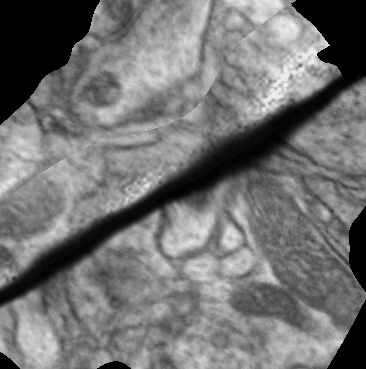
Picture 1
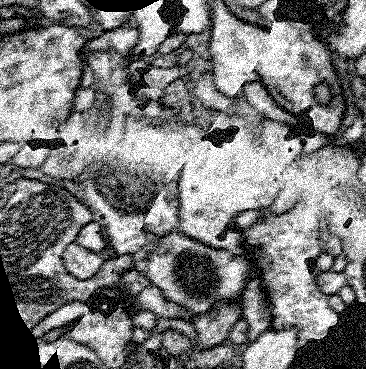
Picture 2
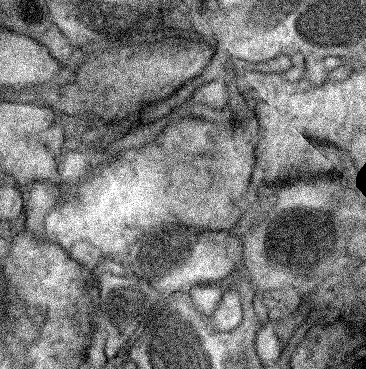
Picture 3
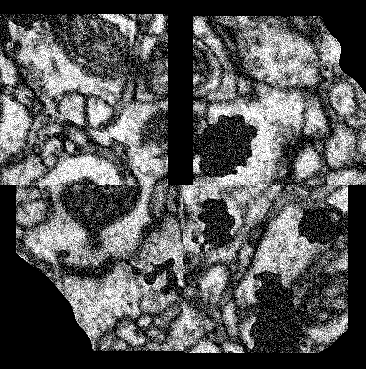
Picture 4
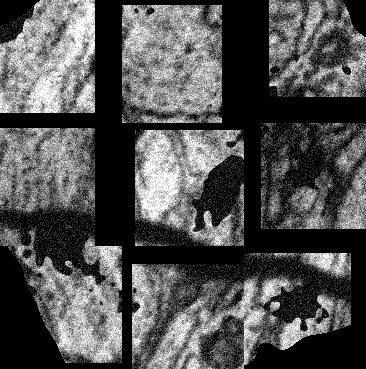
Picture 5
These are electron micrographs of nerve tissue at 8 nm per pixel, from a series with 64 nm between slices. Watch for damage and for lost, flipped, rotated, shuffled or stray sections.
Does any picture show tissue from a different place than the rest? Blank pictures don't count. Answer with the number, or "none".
5

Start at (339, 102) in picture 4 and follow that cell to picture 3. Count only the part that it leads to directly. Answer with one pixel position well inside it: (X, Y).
(8, 206)

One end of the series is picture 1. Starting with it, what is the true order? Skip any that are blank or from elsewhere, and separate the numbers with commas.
1, 2, 3, 4

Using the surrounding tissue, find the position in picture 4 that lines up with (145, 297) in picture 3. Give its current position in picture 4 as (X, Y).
(154, 82)

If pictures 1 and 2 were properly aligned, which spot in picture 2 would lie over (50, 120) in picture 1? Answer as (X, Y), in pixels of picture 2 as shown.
(364, 139)

